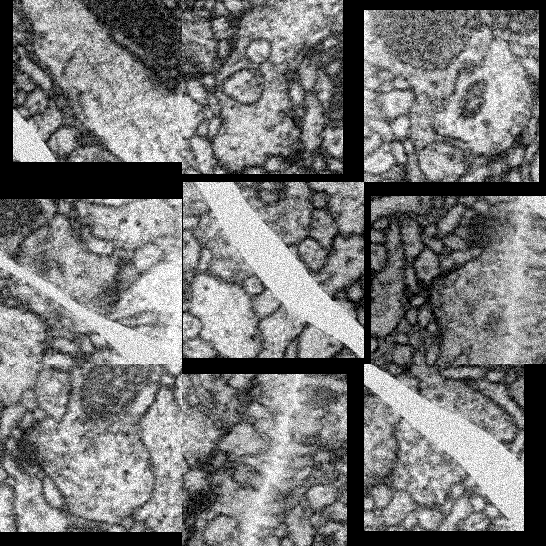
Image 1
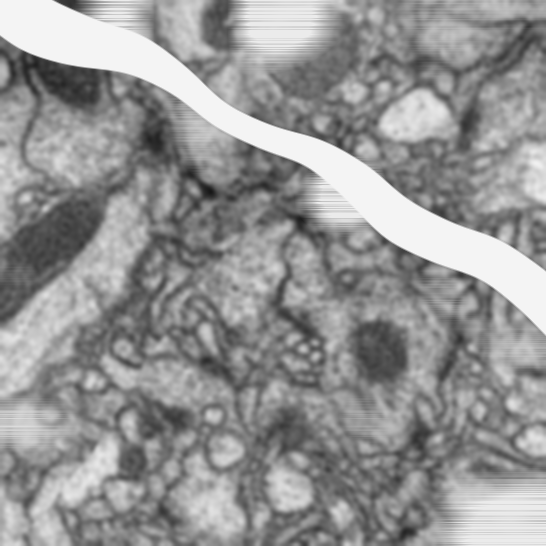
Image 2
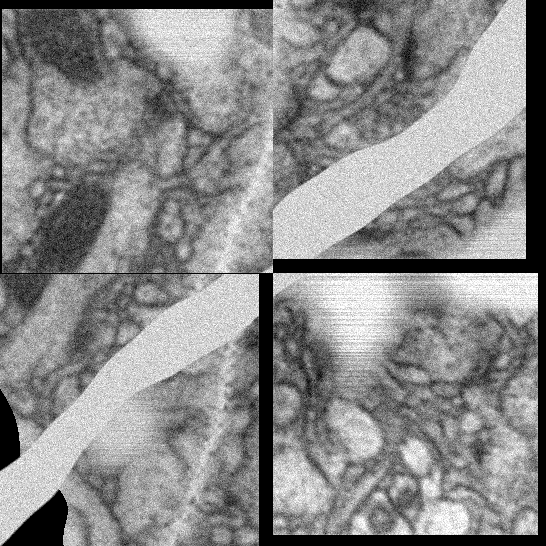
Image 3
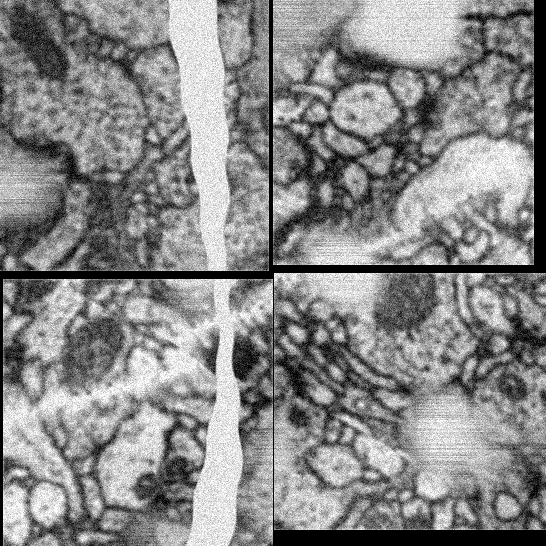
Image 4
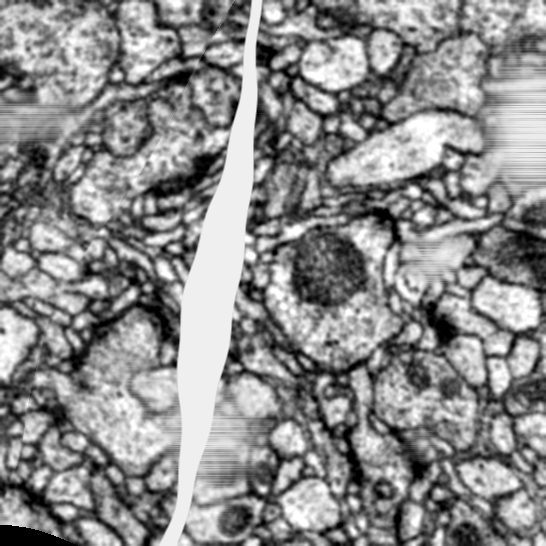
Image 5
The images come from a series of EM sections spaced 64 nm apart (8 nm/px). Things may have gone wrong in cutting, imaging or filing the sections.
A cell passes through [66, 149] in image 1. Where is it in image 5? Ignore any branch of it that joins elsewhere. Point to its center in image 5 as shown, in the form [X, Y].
[15, 263]

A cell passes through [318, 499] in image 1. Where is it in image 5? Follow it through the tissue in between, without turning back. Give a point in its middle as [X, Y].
[286, 438]

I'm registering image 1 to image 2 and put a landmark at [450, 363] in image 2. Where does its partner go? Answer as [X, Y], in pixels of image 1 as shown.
[437, 317]

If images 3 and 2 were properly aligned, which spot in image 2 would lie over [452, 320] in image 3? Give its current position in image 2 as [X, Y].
[403, 393]

